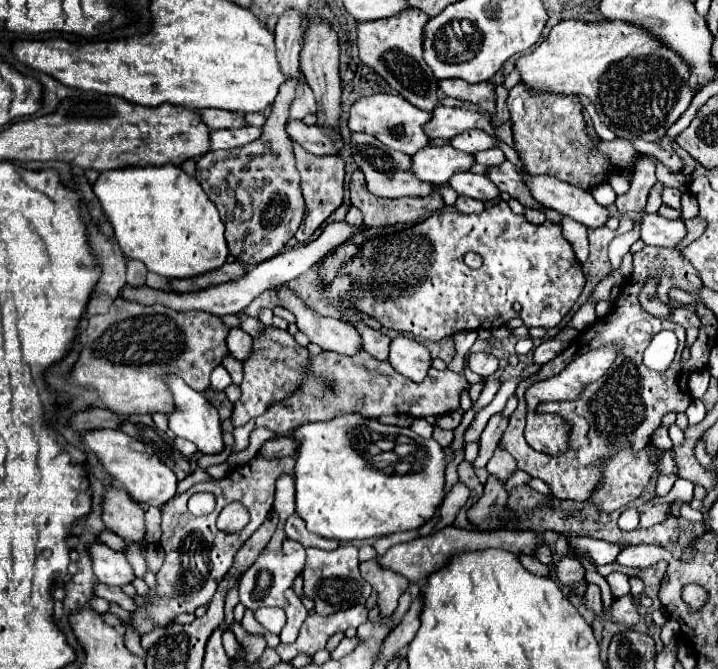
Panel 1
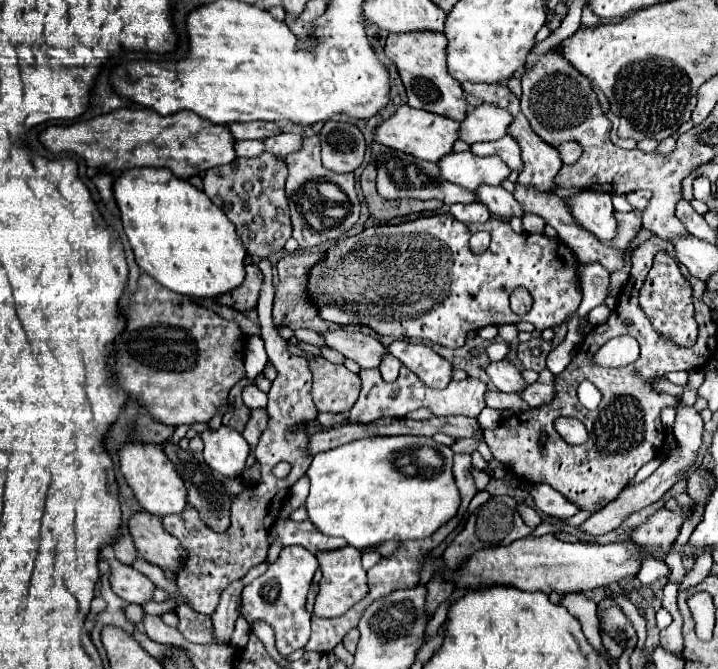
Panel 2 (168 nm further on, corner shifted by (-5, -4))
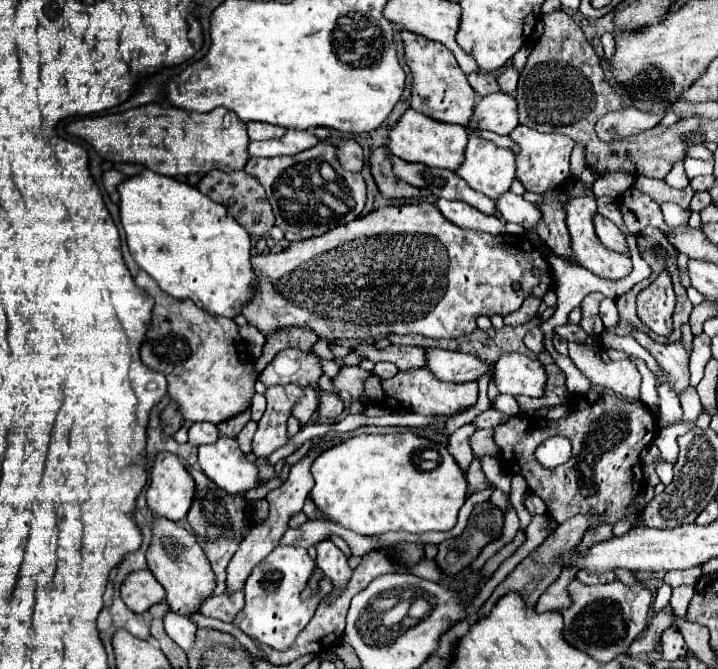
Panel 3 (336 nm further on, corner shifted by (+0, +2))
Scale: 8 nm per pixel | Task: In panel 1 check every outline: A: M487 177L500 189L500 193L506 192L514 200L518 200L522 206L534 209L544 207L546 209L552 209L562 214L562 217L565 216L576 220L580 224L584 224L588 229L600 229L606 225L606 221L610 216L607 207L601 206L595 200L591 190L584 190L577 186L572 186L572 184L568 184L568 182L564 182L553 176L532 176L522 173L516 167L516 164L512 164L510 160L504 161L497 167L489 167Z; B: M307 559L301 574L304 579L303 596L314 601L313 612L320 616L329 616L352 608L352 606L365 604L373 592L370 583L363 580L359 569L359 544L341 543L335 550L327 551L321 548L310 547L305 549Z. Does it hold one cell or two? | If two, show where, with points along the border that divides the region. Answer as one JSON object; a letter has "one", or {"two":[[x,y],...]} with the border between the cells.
{"A":{"two":[[521,172],[520,175],[532,196],[545,206]]},"B":"one"}

